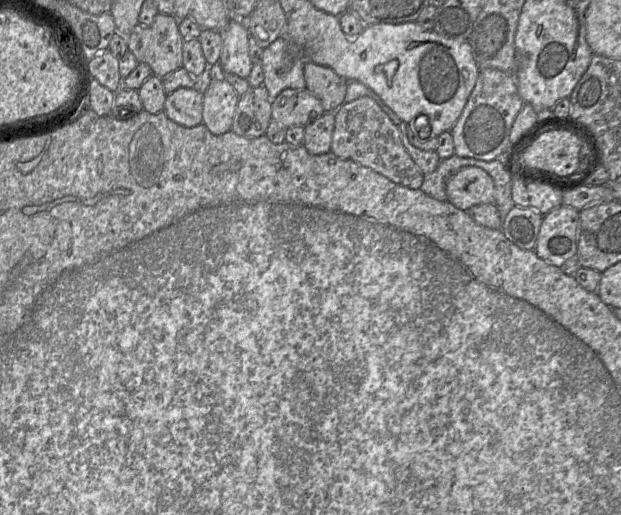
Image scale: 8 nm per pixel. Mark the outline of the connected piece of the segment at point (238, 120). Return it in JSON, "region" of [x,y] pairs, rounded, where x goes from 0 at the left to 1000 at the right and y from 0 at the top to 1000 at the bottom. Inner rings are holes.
{"region":[[[425,165],[401,171],[385,188],[372,254],[398,268],[427,262],[438,233],[438,198]]]}

